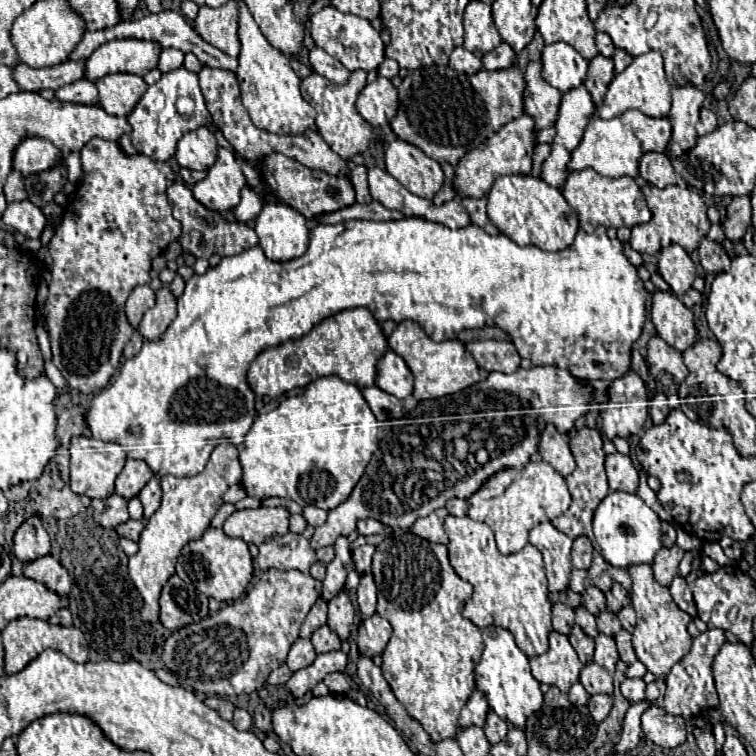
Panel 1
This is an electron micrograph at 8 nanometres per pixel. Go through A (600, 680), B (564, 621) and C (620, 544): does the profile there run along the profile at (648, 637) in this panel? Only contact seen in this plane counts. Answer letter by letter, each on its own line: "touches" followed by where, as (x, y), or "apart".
A: apart
B: apart
C: touches (638, 564)

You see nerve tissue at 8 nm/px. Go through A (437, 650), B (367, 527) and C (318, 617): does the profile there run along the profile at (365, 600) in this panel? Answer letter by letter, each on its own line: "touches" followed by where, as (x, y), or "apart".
A: touches (376, 591)
B: apart
C: apart

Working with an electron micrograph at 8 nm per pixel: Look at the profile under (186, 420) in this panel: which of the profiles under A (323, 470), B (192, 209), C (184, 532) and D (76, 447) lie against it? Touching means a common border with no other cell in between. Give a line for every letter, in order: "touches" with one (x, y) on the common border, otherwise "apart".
A: touches (249, 428)
B: touches (240, 252)
C: touches (205, 465)
D: touches (112, 442)

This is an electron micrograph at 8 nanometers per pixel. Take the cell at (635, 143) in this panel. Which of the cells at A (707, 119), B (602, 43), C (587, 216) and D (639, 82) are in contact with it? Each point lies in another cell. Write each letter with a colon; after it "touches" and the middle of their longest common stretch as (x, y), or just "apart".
A: apart
B: apart
C: touches (601, 174)
D: touches (628, 110)

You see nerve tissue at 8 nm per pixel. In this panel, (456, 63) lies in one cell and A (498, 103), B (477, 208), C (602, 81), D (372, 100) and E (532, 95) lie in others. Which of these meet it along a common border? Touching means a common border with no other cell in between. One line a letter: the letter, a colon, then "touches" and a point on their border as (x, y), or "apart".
A: touches (457, 70)
B: apart
C: apart
D: apart
E: apart

